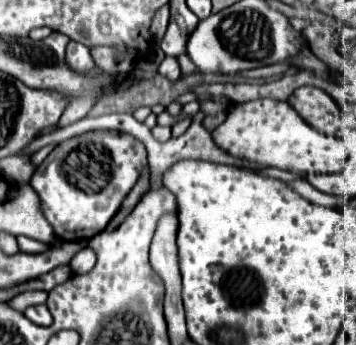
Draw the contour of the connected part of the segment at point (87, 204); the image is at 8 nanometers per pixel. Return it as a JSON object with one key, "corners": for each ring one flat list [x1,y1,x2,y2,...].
{"corners":[[94,130,58,144,36,168,30,186,36,188,54,234,64,242,82,242,108,226,144,166,146,148,140,140,116,130]]}

